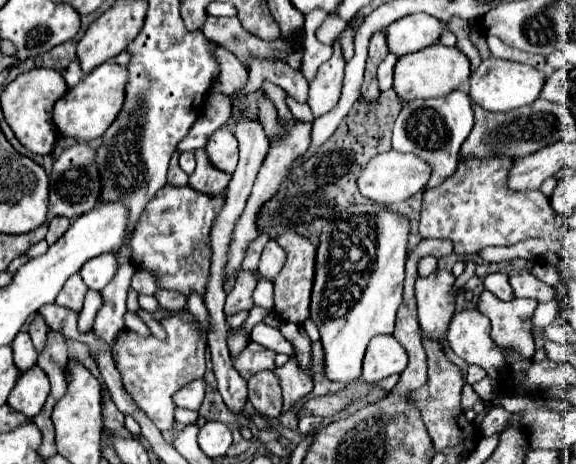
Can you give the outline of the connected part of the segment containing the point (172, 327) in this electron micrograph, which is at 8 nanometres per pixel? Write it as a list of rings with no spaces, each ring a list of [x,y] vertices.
[[[187,308],[165,318],[161,326],[167,332],[165,342],[155,340],[155,336],[139,338],[135,332],[125,330],[115,344],[115,360],[129,396],[147,414],[147,418],[161,432],[165,432],[175,426],[173,394],[181,390],[185,384],[203,378],[205,374],[207,336],[195,328],[195,316]]]

